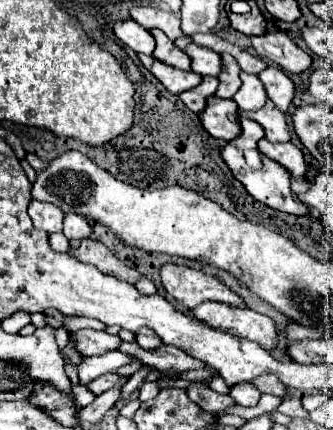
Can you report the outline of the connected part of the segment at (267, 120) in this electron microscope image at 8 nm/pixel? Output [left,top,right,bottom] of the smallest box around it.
[239,100,291,142]

